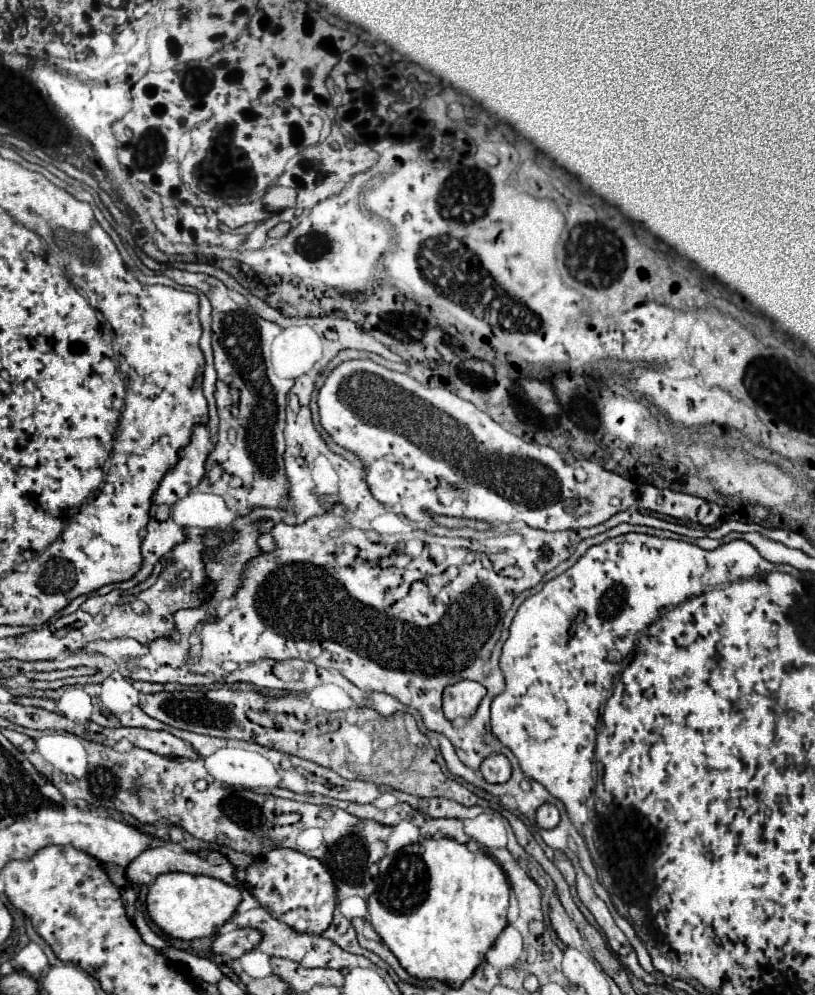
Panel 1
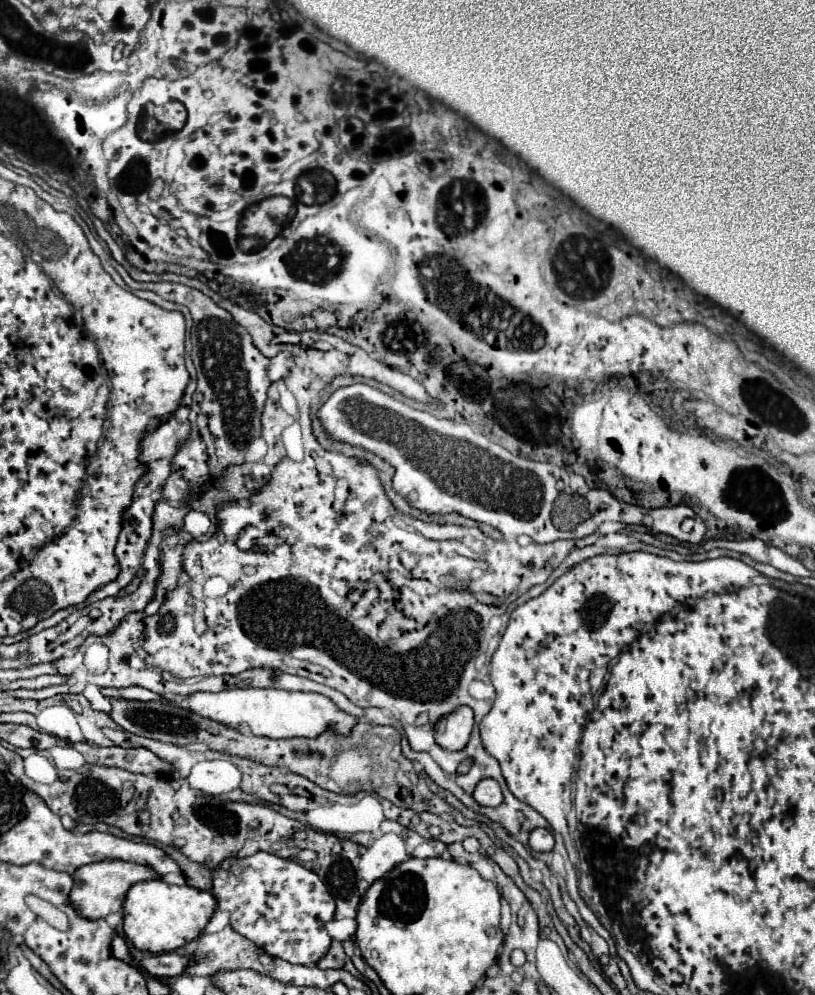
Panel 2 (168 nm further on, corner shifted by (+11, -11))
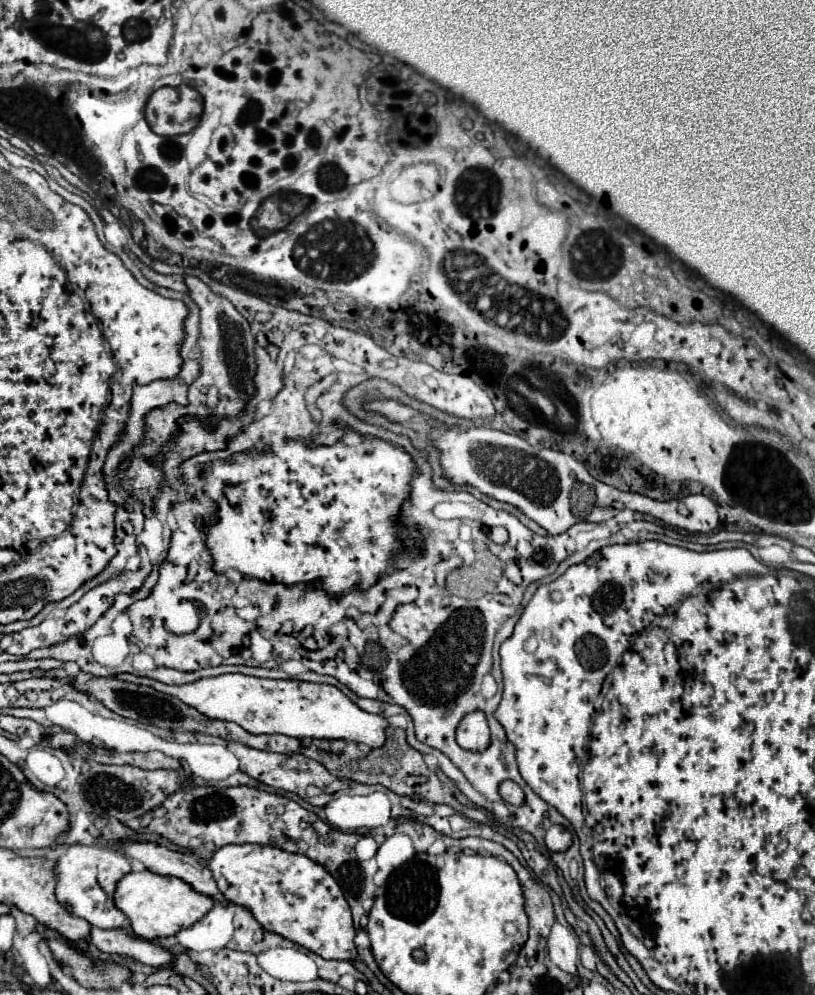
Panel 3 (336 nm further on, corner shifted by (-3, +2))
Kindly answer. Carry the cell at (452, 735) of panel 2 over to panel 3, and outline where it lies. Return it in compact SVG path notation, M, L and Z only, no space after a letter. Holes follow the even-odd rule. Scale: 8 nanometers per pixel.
M475 710L467 714L459 726L457 726L457 744L471 752L481 752L489 746L489 726L485 720L485 714L481 710Z

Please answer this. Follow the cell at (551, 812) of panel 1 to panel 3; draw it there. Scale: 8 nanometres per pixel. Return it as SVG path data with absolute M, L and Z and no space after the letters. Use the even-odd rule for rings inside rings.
M551 826L545 834L545 844L551 852L563 852L571 846L571 832L565 826Z

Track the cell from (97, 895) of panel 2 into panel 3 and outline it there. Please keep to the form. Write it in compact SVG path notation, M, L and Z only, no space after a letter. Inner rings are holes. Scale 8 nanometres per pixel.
M71 844L67 846L65 854L57 860L55 866L59 874L57 882L57 900L63 904L69 904L69 910L85 918L97 928L109 930L109 928L129 928L127 916L115 906L115 886L117 882L131 872L131 860L127 856L117 854L111 848L103 846L87 846L87 844Z

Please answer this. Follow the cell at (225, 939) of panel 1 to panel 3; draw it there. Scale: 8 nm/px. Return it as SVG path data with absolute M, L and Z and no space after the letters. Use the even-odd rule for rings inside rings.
M93 926L91 928L91 944L95 944L101 952L129 956L129 958L135 958L153 968L169 966L175 960L171 950L163 948L161 944L137 938L137 936L129 936L125 928L99 930Z

